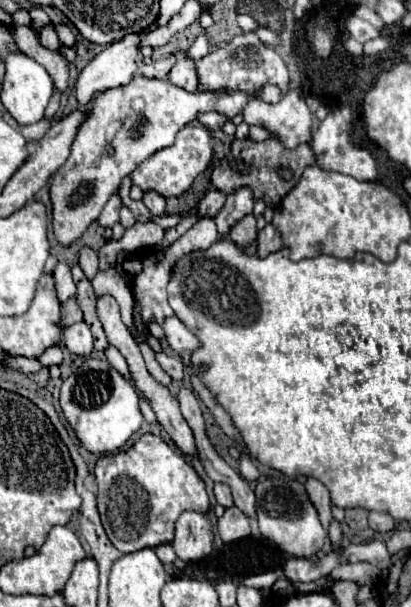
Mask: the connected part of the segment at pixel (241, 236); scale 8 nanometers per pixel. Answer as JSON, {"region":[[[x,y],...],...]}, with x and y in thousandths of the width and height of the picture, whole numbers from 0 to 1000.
{"region":[[[606,351],[601,357],[591,357],[591,364],[577,364],[562,377],[557,377],[557,394],[572,397],[586,407],[601,407],[611,397],[625,394],[625,374],[620,374],[620,357],[616,351]]]}

